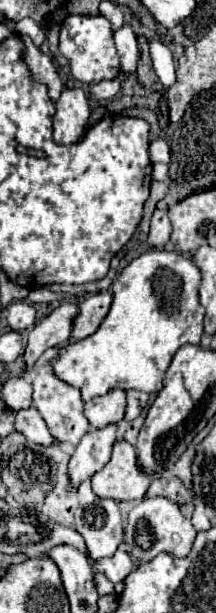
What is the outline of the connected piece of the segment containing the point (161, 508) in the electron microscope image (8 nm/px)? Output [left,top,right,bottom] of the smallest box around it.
[125,498,197,562]

